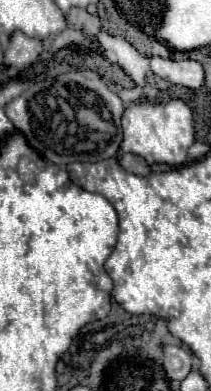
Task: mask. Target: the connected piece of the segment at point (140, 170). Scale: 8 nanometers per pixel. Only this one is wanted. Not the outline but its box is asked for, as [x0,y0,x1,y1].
[119,153,151,175]

